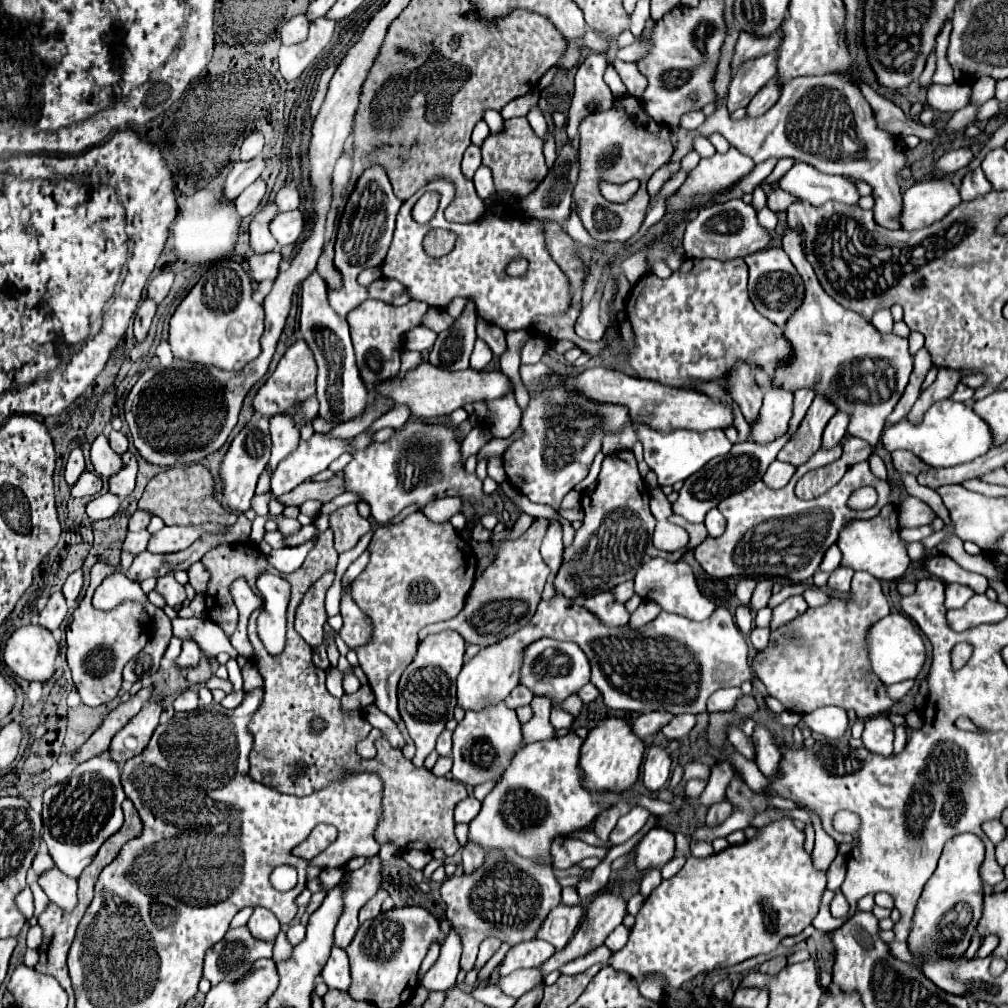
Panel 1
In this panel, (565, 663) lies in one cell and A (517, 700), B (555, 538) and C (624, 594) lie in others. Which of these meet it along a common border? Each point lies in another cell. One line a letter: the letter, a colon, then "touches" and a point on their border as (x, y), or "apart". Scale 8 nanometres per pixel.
A: touches (527, 688)
B: apart
C: apart

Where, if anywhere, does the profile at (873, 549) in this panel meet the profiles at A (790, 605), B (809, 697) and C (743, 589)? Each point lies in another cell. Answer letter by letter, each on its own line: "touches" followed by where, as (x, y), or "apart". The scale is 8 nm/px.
A: apart
B: touches (869, 574)
C: apart

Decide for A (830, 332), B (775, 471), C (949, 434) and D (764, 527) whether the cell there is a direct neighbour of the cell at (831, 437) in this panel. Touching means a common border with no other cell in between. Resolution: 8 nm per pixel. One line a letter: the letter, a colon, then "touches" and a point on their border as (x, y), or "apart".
A: touches (849, 417)
B: apart
C: apart
D: touches (828, 448)

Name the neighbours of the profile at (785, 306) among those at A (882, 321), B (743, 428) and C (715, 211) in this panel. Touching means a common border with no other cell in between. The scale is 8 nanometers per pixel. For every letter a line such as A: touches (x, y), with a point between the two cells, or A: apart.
A: apart
B: apart
C: touches (758, 250)

